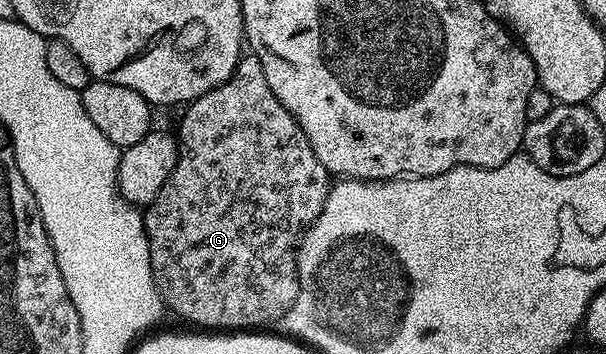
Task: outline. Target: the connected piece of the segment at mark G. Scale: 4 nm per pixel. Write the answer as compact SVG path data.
M256 57L239 58L232 76L228 76L224 84L204 92L204 96L189 103L185 110L186 115L183 116L178 130L176 129L180 147L176 168L172 168L172 176L164 180L164 188L160 188L156 200L152 200L152 204L144 210L152 276L158 289L158 295L162 297L163 307L169 313L171 310L172 313L179 314L186 322L195 322L198 325L195 327L213 328L218 332L242 332L247 328L265 327L262 326L265 322L277 323L290 309L290 305L298 300L300 293L300 275L296 257L298 243L306 227L311 226L320 216L332 185L332 176L324 168L324 164L316 160L316 152L312 152L312 144L308 144L308 136L304 136L300 124L288 112L288 108L284 108L284 104L276 100L272 88L268 88L264 68Z

